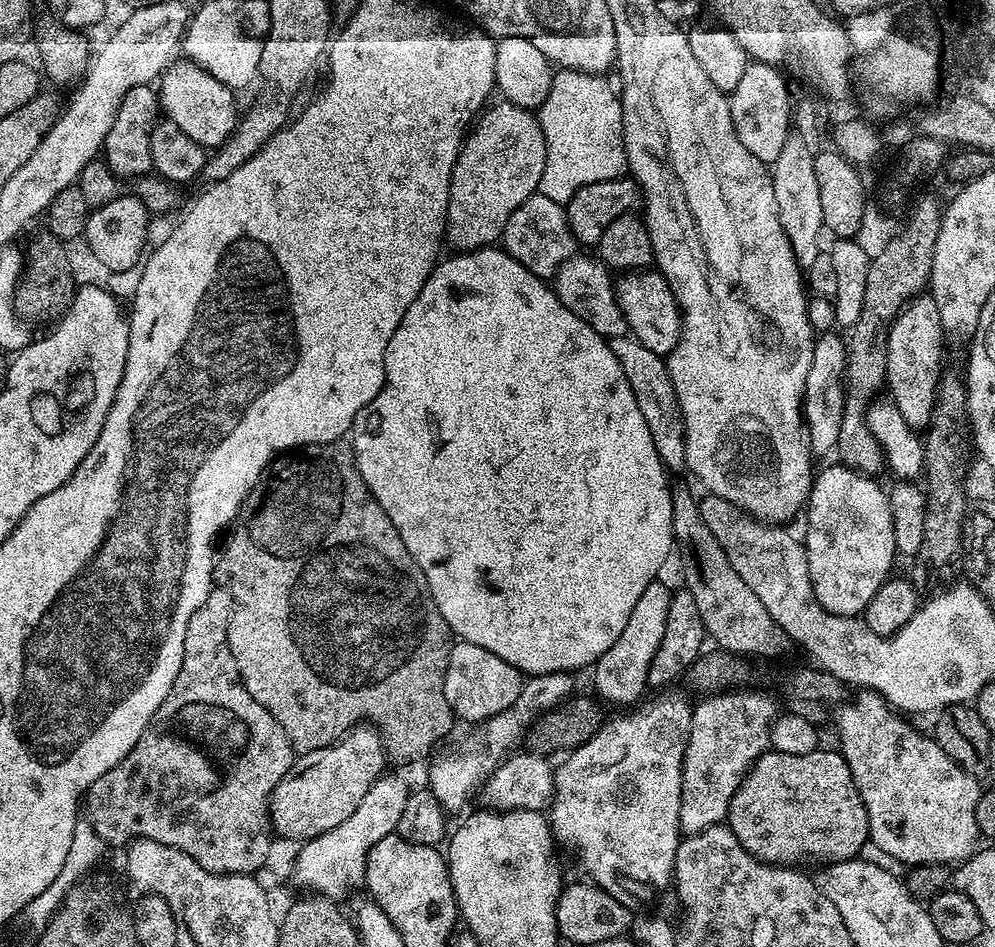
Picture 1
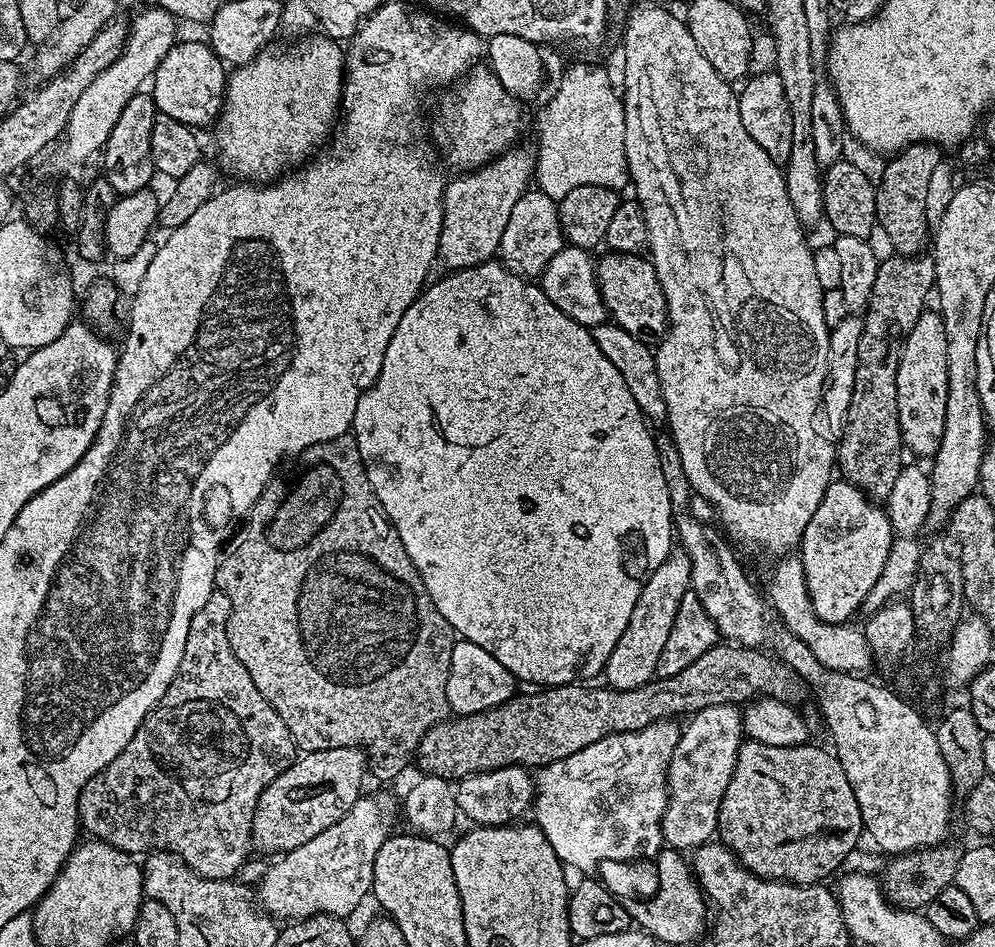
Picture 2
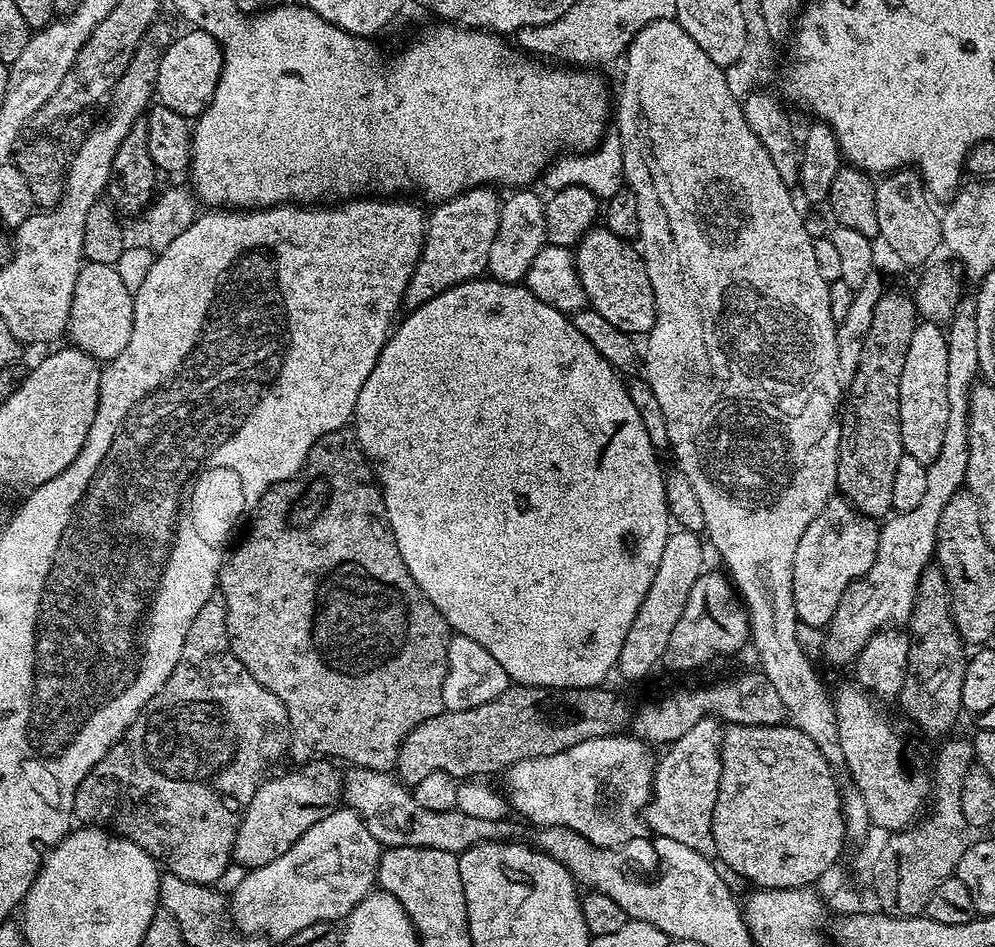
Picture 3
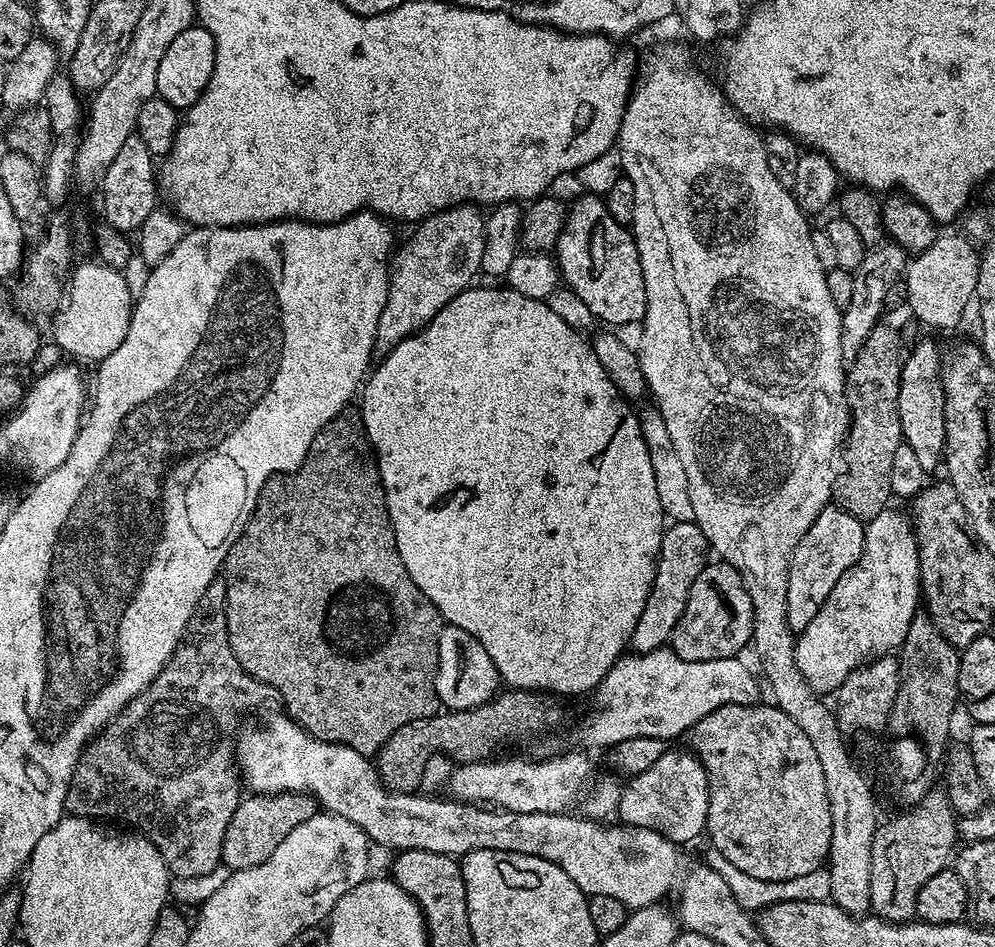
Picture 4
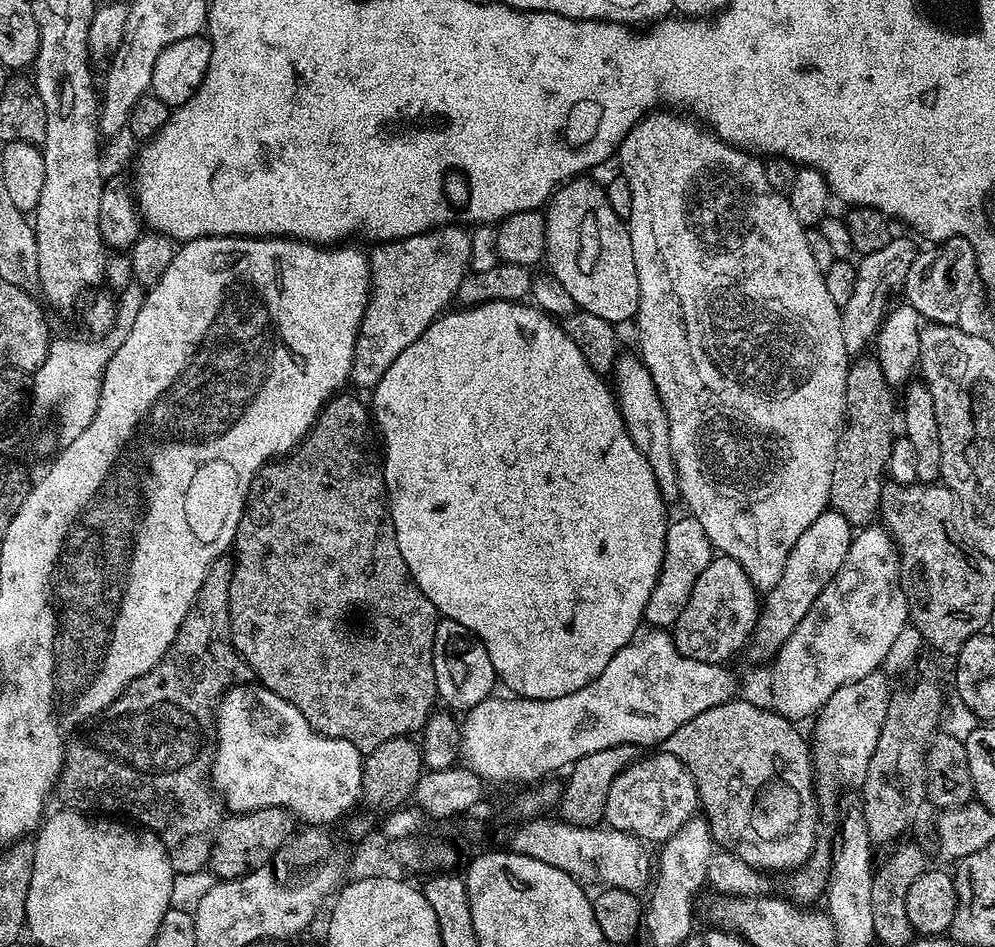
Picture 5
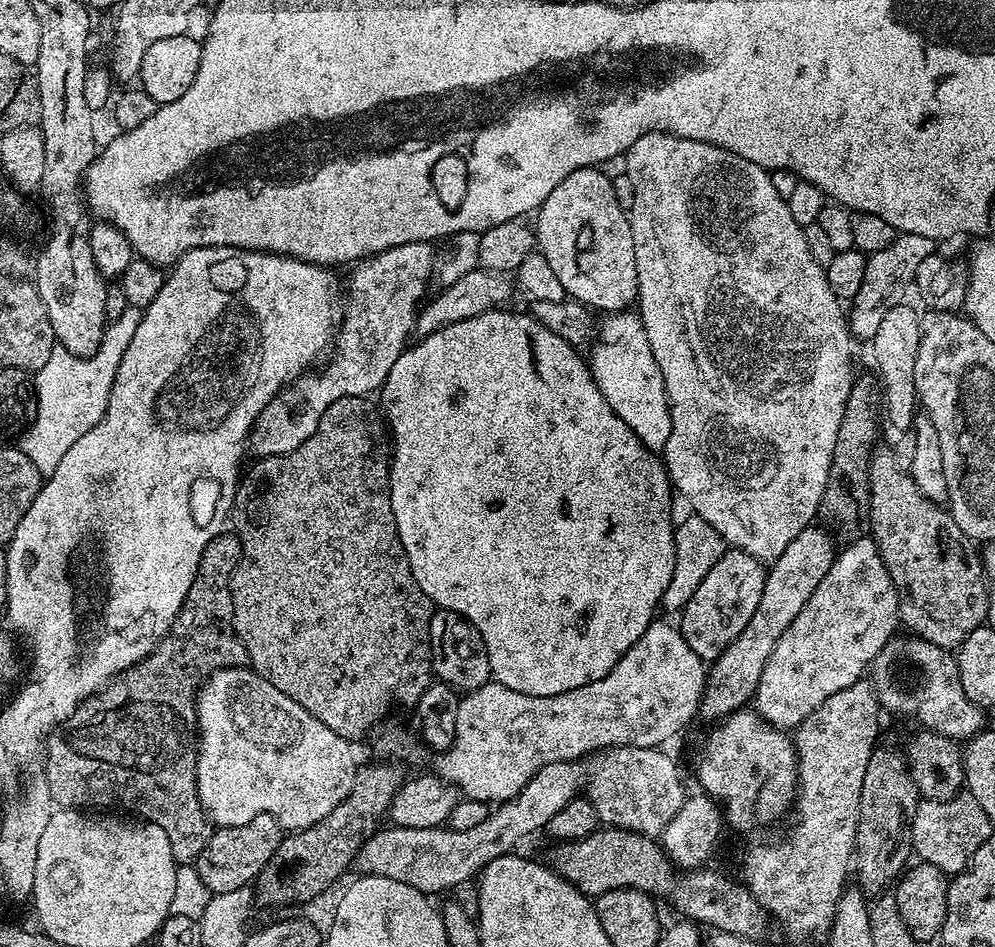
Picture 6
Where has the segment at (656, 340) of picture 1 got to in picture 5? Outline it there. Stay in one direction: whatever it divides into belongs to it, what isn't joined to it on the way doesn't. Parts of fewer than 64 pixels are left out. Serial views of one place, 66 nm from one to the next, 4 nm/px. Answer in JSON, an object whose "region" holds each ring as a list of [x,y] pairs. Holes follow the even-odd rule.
{"region":[[[573,178],[557,187],[552,193],[546,205],[545,217],[545,253],[546,263],[548,262],[551,276],[558,282],[562,282],[562,286],[570,293],[570,298],[574,298],[577,309],[590,314],[598,314],[598,318],[606,318],[606,322],[610,322],[613,326],[621,326],[627,322],[635,321],[636,311],[638,310],[638,302],[640,295],[638,294],[638,266],[634,266],[634,246],[630,246],[630,234],[625,217],[614,214],[614,206],[610,206],[608,201],[608,193],[601,185],[597,184],[591,178]]]}

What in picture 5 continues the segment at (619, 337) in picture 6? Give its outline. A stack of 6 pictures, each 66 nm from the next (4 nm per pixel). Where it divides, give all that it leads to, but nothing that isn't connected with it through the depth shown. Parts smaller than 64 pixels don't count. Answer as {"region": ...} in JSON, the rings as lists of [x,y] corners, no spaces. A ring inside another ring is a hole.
{"region":[[[624,354],[617,359],[614,369],[615,376],[614,395],[619,403],[620,413],[625,424],[628,425],[628,433],[634,446],[638,446],[638,450],[642,450],[642,458],[646,458],[646,462],[650,462],[650,470],[654,470],[660,497],[665,502],[679,501],[680,483],[674,466],[674,454],[670,450],[670,422],[666,410],[662,406],[662,398],[658,394],[654,378],[650,376],[650,370],[644,365],[644,361],[640,359],[639,355],[627,356]]]}

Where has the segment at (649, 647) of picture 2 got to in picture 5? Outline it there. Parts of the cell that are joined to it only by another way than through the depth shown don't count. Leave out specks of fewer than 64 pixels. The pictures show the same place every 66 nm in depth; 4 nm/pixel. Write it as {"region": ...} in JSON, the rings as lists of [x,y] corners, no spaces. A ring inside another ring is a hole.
{"region":[[[684,514],[681,520],[673,519],[668,525],[664,558],[658,582],[650,594],[650,602],[646,602],[644,624],[653,629],[668,630],[675,625],[677,618],[686,610],[686,601],[694,591],[694,582],[698,582],[698,574],[710,566],[714,558],[714,549],[706,530],[702,530],[702,522],[698,522],[691,514]]]}

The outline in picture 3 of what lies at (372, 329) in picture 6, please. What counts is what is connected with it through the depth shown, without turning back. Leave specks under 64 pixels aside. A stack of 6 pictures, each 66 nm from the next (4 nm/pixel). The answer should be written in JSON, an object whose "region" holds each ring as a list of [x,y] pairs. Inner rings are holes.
{"region":[[[492,186],[468,188],[454,198],[437,203],[433,207],[436,209],[427,213],[424,245],[404,295],[404,304],[409,309],[426,303],[450,286],[483,277],[487,273],[487,258],[498,234],[502,203],[501,194],[496,192],[499,191]]]}

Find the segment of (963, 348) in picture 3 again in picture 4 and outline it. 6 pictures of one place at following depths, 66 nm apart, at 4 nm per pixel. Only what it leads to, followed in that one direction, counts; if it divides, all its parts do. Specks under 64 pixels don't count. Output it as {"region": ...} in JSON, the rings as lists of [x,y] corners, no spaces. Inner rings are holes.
{"region":[[[885,510],[864,526],[864,549],[858,562],[838,582],[834,582],[834,590],[830,590],[830,598],[814,614],[810,626],[796,636],[796,661],[798,670],[802,670],[802,678],[806,678],[809,686],[818,694],[835,693],[846,682],[846,678],[856,668],[861,668],[869,660],[892,654],[899,649],[906,638],[906,630],[910,630],[910,622],[918,615],[918,605],[922,600],[920,591],[920,559],[916,545],[916,530],[907,515]]]}

